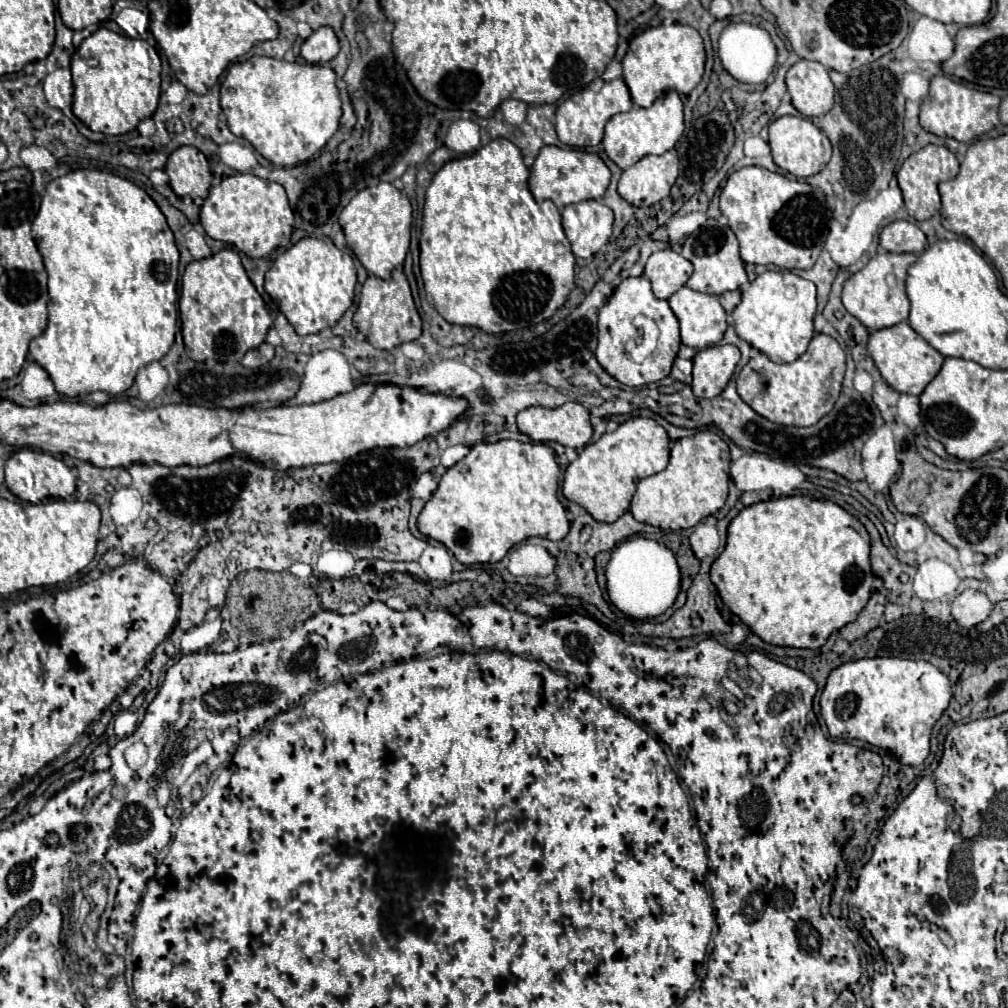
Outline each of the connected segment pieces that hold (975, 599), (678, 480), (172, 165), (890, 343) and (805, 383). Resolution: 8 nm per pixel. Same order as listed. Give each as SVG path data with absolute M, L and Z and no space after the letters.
M970 588L958 594L952 602L952 616L964 628L972 628L984 622L990 616L990 610L992 602L988 600L988 596Z
M700 430L694 436L680 438L672 444L668 466L638 482L630 514L644 524L662 528L664 532L678 532L696 526L702 518L720 510L728 498L728 444L712 430Z
M194 146L176 148L170 154L164 170L170 178L170 188L178 196L190 196L202 200L208 196L212 184L210 164L206 156Z
M898 322L890 328L872 332L868 338L868 354L872 356L880 376L888 386L892 386L896 392L912 396L918 396L924 390L924 386L938 374L944 362L944 356L934 350L920 334L916 334L908 322Z
M816 334L808 350L790 364L776 364L764 354L756 354L742 368L736 384L740 398L770 422L784 426L814 426L832 410L842 388L846 354L840 344L826 334Z

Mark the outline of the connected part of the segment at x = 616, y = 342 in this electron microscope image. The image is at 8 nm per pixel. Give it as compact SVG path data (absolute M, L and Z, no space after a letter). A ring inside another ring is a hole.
M640 276L640 278L626 278L622 280L616 288L614 294L608 298L608 302L604 304L604 308L600 310L598 316L598 348L596 348L596 358L600 362L600 366L614 376L618 382L626 384L626 386L642 386L642 384L650 384L650 382L658 382L662 378L666 378L670 374L672 362L678 354L680 348L680 328L678 328L678 320L672 312L672 308L668 306L666 300L658 300L652 294L650 282ZM634 314L644 314L651 319L651 323L655 325L655 329L660 330L660 338L658 338L658 348L652 352L650 358L646 358L642 364L636 364L624 350L626 344L626 332L630 332Z

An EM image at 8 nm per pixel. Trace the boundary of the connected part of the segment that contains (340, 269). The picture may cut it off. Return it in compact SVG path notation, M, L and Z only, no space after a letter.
M302 238L288 250L284 250L272 264L264 278L264 291L280 308L280 312L292 322L294 330L300 336L316 334L322 328L332 328L342 318L342 314L352 306L354 298L354 286L356 286L356 268L352 262L352 256L336 248L332 242L324 242L318 238Z

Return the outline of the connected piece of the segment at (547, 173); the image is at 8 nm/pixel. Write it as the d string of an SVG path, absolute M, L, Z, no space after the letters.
M544 146L540 150L530 168L530 178L528 178L532 196L538 202L552 200L560 210L568 204L602 198L608 184L610 184L610 170L598 154L580 148L558 148L558 146Z

